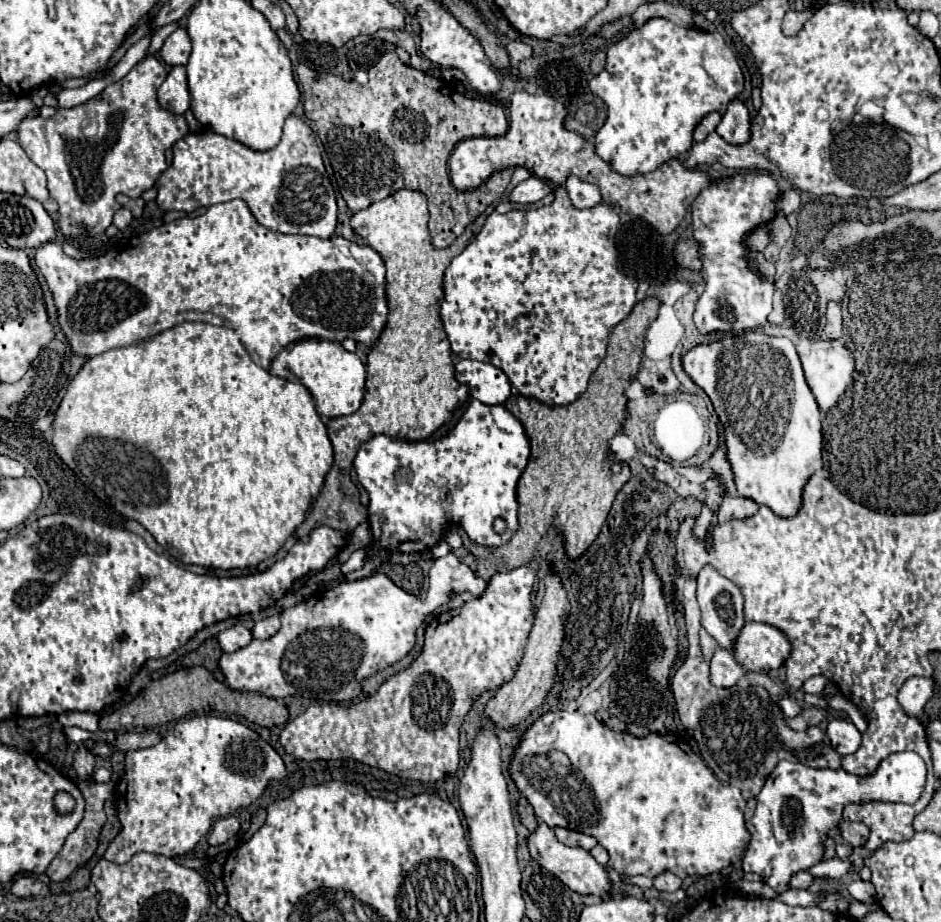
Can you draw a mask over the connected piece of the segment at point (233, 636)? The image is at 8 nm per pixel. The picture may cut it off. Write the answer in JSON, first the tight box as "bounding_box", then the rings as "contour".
{"bounding_box":[219,623,253,653],"contour":[[[237,623],[237,625],[233,625],[231,629],[225,629],[225,631],[219,633],[219,645],[221,645],[221,649],[223,649],[225,653],[233,653],[233,651],[249,645],[251,639],[253,639],[251,629],[247,629],[247,627],[241,625],[241,623]]]}

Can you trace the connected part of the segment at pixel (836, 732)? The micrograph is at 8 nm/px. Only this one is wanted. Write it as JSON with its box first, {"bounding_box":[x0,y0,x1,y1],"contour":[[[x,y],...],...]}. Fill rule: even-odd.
{"bounding_box":[827,719,861,755],"contour":[[[835,719],[827,725],[827,737],[839,755],[851,755],[861,745],[861,733],[849,719]]]}

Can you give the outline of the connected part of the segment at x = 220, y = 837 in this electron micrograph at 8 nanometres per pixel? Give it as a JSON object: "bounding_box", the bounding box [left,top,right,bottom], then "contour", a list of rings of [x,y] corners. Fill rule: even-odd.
{"bounding_box":[209,815,239,845],"contour":[[[231,815],[231,817],[225,817],[225,819],[219,819],[213,829],[211,829],[211,835],[209,835],[209,845],[221,845],[221,843],[227,843],[235,833],[239,831],[239,817]]]}

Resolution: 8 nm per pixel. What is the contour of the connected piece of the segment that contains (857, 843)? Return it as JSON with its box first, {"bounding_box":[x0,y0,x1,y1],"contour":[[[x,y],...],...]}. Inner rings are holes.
{"bounding_box":[839,821,869,847],"contour":[[[841,821],[839,827],[841,827],[843,839],[847,843],[851,843],[853,847],[863,847],[865,841],[869,839],[869,829],[863,823],[847,823],[847,821]]]}

